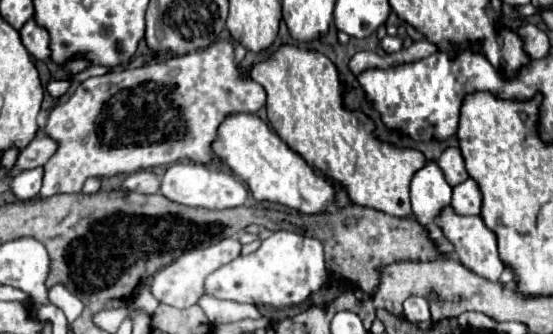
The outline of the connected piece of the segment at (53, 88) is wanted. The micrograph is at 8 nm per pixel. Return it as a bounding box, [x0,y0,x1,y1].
[47,80,71,98]

